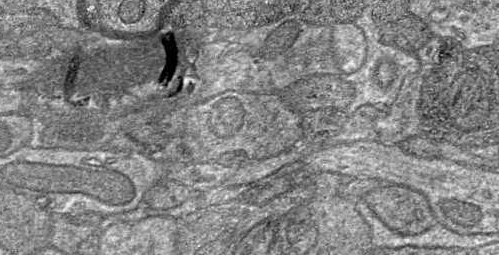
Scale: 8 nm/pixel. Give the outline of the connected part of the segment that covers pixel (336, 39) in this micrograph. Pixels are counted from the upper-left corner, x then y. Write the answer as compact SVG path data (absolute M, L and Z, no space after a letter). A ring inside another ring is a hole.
M334 21L331 27L333 55L339 70L343 73L357 71L367 52L363 31L353 21Z

